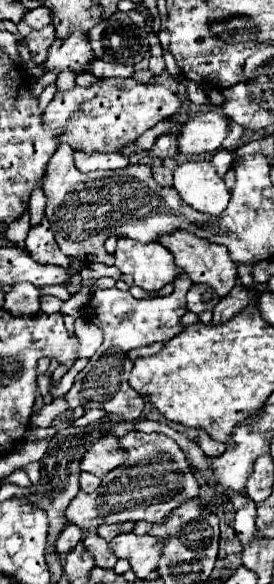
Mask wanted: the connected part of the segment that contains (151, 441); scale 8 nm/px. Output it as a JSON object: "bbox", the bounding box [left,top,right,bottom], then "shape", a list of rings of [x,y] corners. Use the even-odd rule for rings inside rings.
{"bbox":[64,430,200,532],"shape":[[[134,430],[122,436],[120,444],[128,450],[130,456],[128,466],[116,468],[122,472],[112,472],[112,496],[78,492],[64,512],[66,520],[84,532],[96,530],[100,524],[116,524],[126,520],[158,522],[168,512],[178,508],[186,500],[186,494],[196,496],[196,492],[200,492],[200,482],[196,480],[184,452],[172,438],[164,434],[144,434]],[[74,514],[82,516],[82,520],[74,520]]]}

